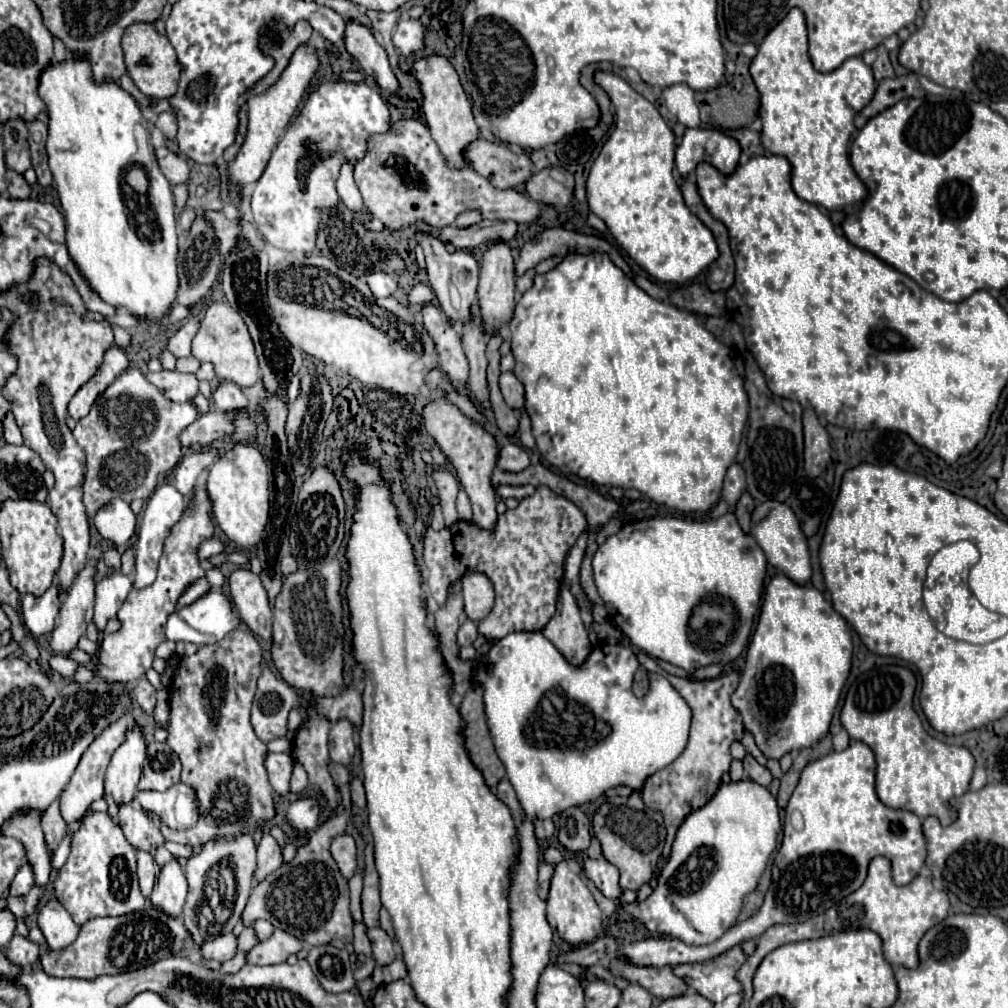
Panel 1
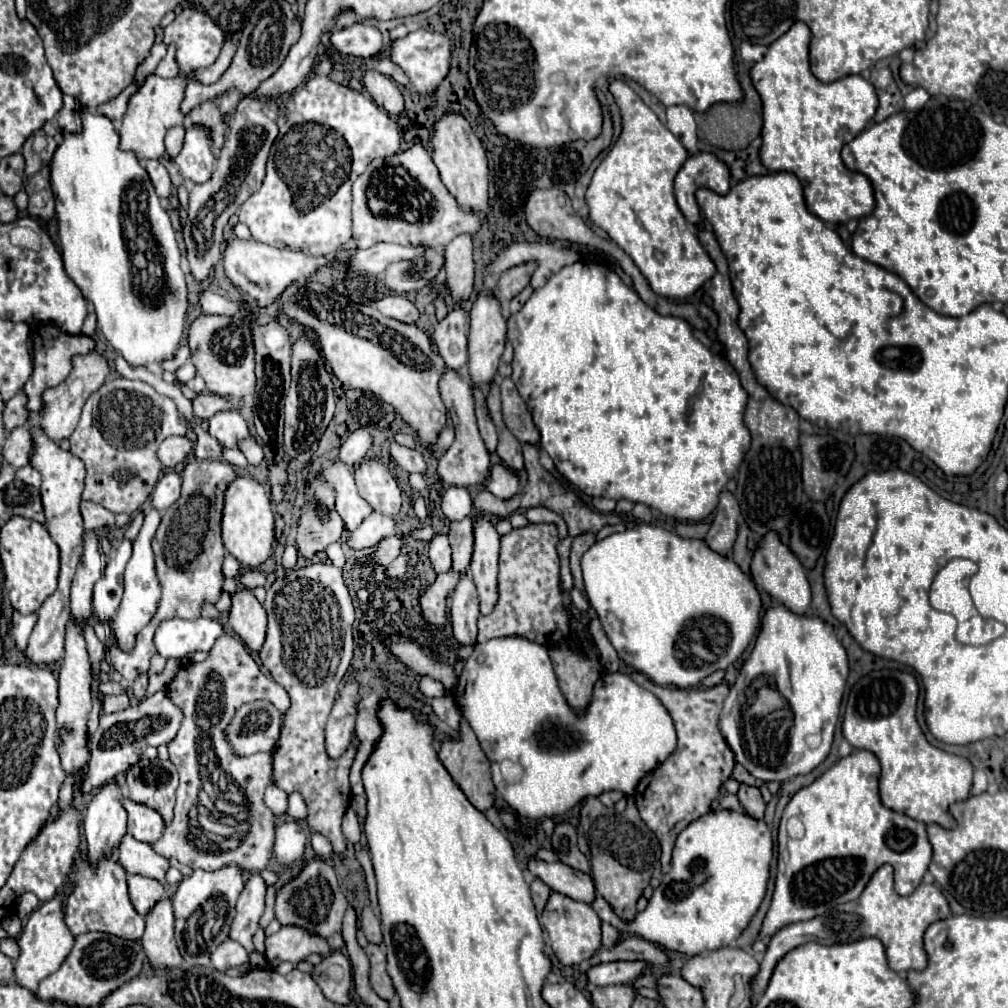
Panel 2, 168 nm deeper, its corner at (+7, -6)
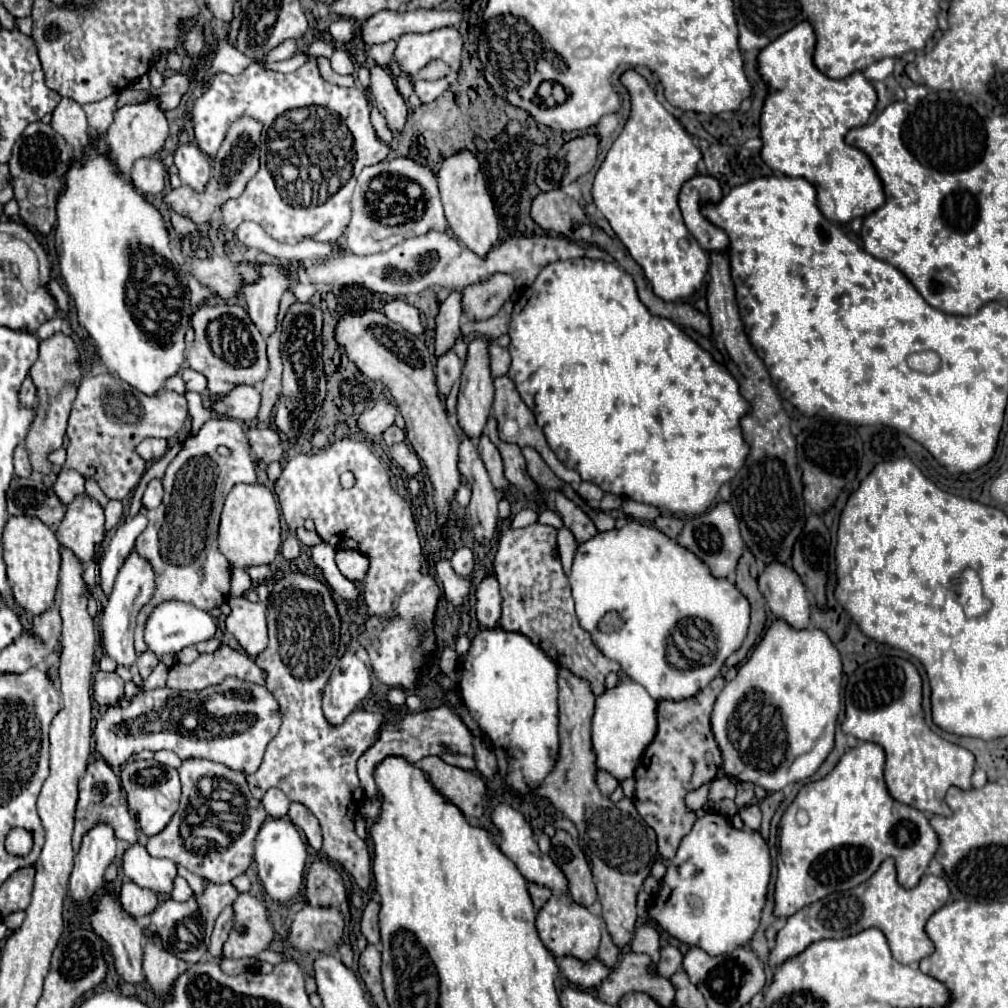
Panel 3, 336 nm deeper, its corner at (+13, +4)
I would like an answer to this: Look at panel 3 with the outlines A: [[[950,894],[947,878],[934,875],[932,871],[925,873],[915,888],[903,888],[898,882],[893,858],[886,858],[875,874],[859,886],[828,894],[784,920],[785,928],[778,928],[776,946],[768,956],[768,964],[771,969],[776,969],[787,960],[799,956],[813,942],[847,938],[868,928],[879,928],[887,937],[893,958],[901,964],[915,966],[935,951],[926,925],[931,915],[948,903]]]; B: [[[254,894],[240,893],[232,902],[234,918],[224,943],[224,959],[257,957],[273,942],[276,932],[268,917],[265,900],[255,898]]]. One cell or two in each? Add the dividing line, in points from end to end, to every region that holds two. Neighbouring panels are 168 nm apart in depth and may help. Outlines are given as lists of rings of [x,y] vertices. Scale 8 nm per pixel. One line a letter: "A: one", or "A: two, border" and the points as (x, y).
A: one
B: one

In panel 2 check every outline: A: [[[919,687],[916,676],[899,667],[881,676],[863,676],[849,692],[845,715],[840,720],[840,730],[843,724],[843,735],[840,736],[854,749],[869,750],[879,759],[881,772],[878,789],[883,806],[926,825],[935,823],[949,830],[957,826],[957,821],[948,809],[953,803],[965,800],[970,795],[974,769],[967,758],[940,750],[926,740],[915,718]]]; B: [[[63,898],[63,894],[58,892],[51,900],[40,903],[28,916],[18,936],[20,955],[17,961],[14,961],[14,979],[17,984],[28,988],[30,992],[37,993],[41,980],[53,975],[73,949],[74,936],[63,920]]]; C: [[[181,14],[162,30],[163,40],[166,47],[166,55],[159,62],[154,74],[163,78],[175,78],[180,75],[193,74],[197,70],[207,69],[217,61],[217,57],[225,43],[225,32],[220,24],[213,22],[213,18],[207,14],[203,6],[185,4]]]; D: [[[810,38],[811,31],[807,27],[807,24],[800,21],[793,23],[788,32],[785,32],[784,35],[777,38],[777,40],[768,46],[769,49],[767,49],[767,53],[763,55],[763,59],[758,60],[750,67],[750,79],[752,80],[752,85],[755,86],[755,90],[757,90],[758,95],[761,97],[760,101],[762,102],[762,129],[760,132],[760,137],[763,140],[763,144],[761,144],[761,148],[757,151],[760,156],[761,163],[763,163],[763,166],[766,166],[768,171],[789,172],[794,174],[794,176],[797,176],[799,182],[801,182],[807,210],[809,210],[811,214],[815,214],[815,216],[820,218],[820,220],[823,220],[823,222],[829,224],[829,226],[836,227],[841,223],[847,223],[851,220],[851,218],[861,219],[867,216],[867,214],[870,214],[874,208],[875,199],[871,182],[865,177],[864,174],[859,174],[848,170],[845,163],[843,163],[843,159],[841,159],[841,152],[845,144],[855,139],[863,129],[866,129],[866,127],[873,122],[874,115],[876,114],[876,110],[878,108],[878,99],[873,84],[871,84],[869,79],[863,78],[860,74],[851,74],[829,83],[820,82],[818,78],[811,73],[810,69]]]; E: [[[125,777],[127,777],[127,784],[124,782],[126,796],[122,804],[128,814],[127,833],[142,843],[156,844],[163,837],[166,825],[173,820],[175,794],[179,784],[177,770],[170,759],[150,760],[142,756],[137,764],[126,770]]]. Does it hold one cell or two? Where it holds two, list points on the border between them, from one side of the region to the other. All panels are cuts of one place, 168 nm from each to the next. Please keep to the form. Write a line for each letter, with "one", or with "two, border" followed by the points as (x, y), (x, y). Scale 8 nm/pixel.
A: one
B: one
C: two, border (166, 47), (171, 44), (175, 48), (174, 59), (178, 73)
D: one
E: two, border (126, 796), (152, 807), (166, 824)

